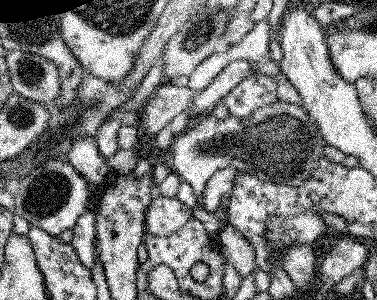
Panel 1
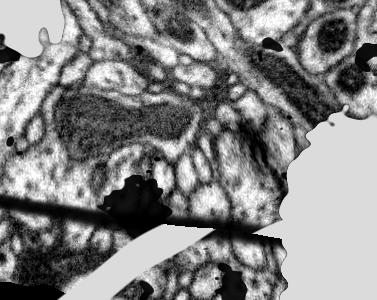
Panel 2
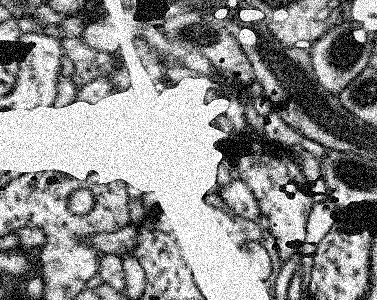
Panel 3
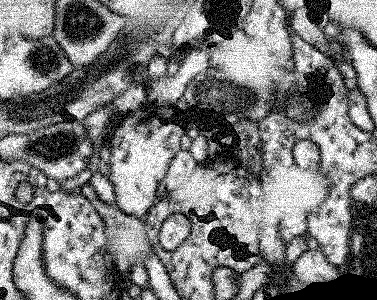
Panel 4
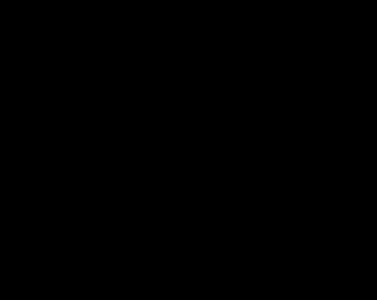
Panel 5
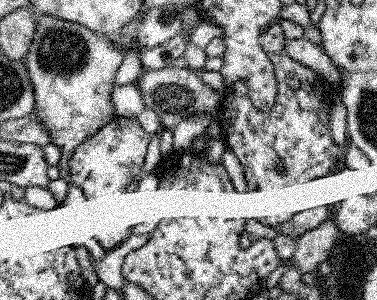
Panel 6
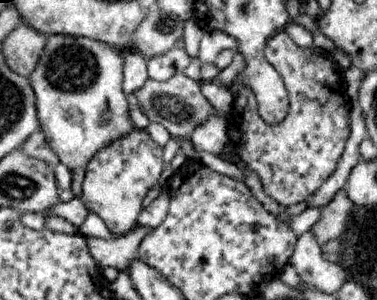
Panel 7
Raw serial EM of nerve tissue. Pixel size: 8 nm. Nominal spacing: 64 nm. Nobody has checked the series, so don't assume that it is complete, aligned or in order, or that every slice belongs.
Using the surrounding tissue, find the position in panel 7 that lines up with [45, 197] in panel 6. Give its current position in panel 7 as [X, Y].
[61, 222]

